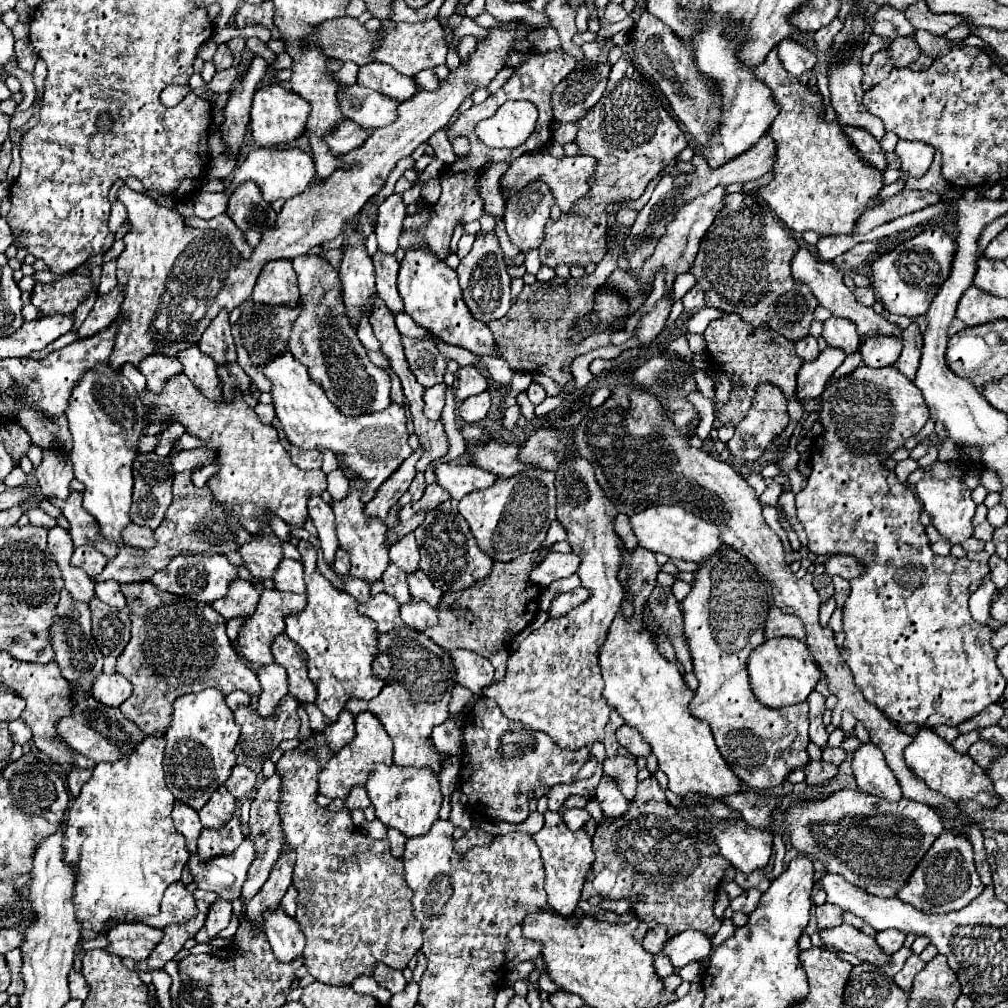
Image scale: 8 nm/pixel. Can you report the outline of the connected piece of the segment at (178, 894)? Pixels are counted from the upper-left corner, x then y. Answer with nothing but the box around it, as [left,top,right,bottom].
[141,881,198,929]

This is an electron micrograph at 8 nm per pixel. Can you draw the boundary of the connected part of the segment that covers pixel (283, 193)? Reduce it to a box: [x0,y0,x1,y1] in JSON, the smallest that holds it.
[230,147,314,203]

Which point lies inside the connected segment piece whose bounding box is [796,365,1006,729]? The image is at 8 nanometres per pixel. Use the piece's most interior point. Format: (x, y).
(915, 651)

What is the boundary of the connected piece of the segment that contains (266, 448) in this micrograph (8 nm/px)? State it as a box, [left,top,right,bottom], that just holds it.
[140,375,326,535]

